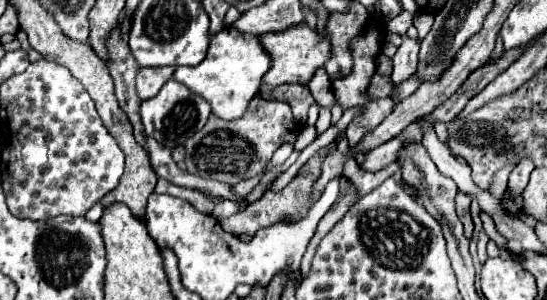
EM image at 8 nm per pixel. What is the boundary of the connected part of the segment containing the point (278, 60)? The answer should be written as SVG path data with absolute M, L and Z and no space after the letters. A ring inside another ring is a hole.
M302 25L290 27L284 33L268 33L268 35L262 35L260 39L262 39L262 45L266 47L266 51L272 57L272 67L264 75L264 83L270 85L270 87L286 85L286 83L308 85L310 79L314 77L316 69L324 67L326 59L330 59L330 39L320 37L308 25L304 25L304 27Z

